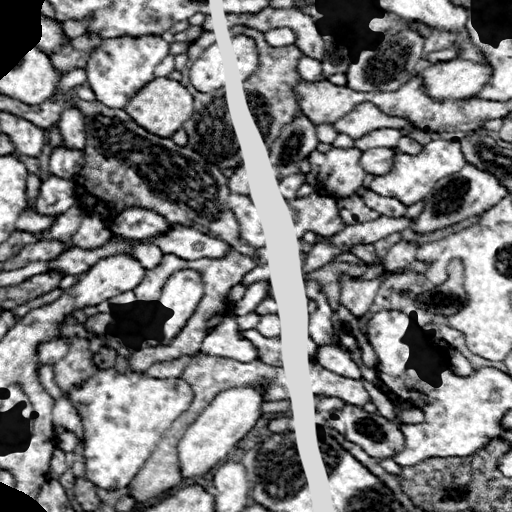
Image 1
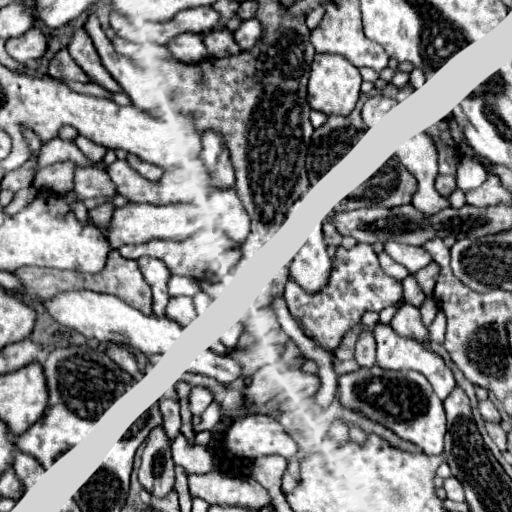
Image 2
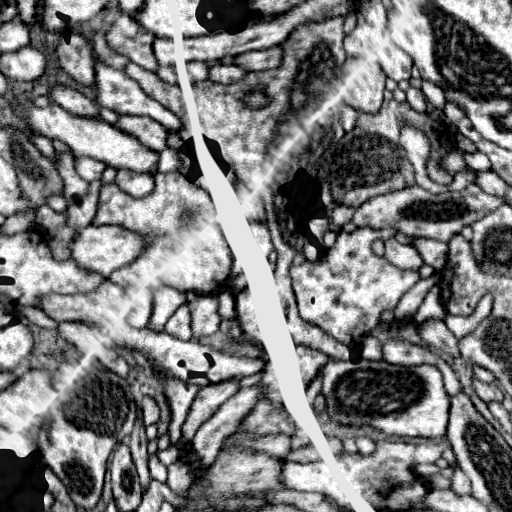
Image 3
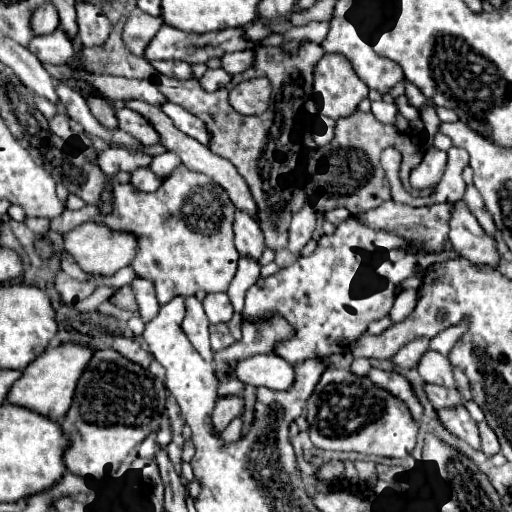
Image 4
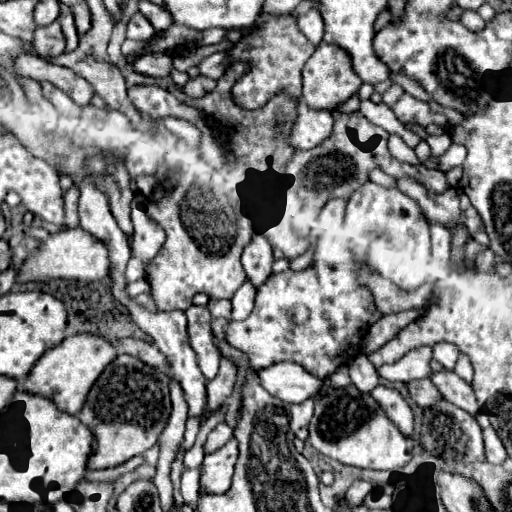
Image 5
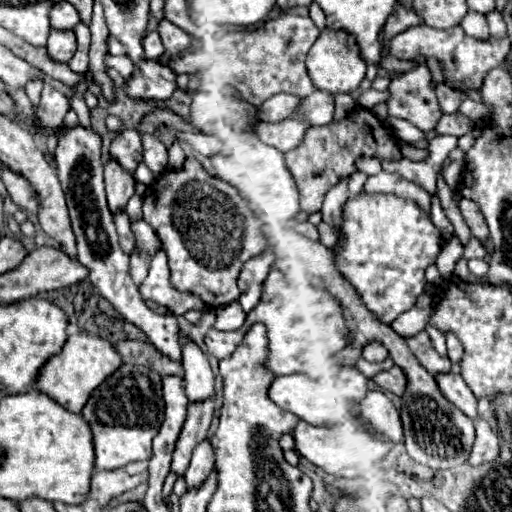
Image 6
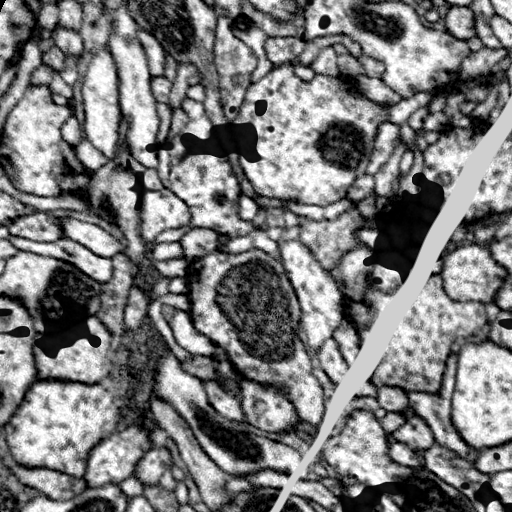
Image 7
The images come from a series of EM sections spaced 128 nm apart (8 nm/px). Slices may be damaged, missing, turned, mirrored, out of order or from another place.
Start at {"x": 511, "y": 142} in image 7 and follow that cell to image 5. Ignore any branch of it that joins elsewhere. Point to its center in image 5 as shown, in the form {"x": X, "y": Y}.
{"x": 409, "y": 110}

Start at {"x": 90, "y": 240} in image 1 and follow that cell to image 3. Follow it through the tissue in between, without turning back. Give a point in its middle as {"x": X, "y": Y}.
{"x": 156, "y": 135}

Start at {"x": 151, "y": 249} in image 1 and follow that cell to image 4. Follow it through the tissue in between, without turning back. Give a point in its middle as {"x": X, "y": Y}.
{"x": 165, "y": 164}

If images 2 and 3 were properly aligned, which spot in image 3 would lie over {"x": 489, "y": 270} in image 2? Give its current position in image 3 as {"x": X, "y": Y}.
{"x": 505, "y": 257}

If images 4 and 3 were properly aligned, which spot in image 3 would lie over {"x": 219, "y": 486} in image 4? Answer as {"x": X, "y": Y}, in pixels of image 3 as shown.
{"x": 185, "y": 496}

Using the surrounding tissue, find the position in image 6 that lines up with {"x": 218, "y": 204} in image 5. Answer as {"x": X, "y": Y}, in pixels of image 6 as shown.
{"x": 213, "y": 212}

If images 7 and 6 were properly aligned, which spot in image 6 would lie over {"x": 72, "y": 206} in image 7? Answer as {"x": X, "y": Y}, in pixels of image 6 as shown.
{"x": 216, "y": 434}

